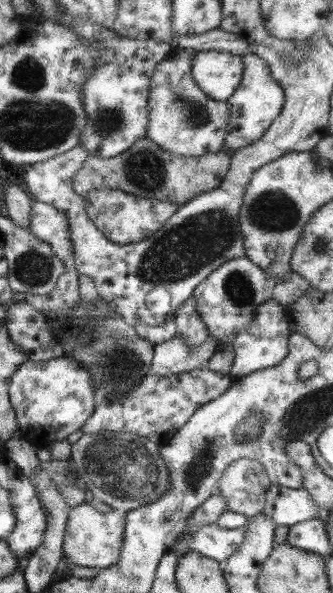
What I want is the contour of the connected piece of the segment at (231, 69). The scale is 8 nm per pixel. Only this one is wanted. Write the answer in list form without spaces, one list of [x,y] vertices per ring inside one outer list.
[[[198,51],[192,61],[192,78],[200,90],[216,101],[234,94],[244,75],[244,59],[218,51]]]

